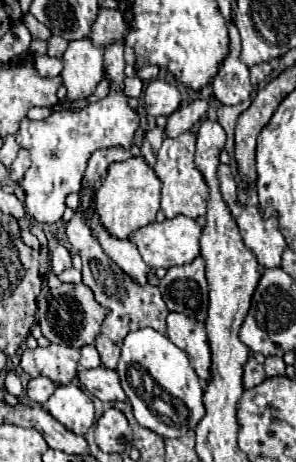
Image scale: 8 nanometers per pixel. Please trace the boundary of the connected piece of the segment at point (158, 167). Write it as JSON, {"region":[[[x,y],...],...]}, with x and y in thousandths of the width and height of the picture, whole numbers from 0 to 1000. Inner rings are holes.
{"region":[[[645,284],[605,292],[591,301],[557,301],[530,331],[530,353],[524,353],[517,370],[544,392],[544,457],[557,461],[564,474],[584,474],[598,465],[666,474],[666,470],[693,465],[699,400],[686,396],[686,383],[659,366],[652,335],[659,335],[659,292]]]}

